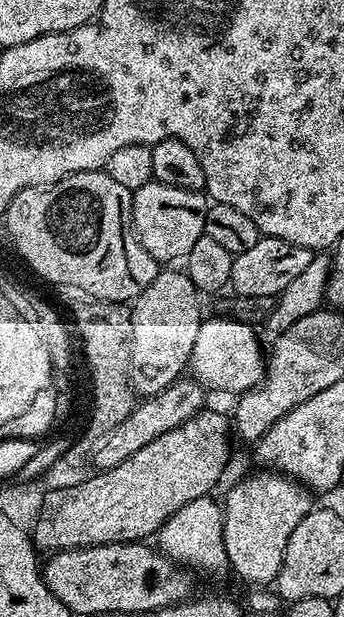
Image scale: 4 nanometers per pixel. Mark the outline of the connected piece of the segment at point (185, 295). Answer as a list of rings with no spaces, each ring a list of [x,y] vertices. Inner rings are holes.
[[[168,267],[157,272],[154,283],[146,287],[131,302],[132,314],[132,372],[130,380],[133,390],[141,398],[155,397],[167,385],[173,385],[189,368],[194,341],[202,322],[200,315],[201,294],[189,279],[187,272]]]

